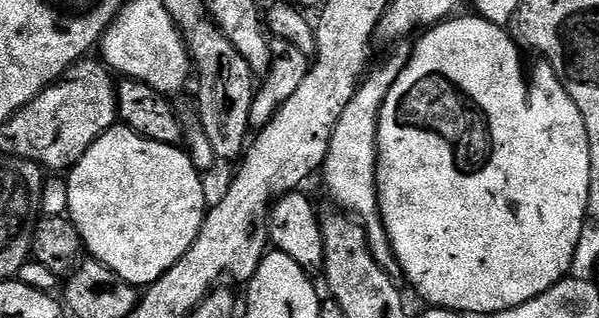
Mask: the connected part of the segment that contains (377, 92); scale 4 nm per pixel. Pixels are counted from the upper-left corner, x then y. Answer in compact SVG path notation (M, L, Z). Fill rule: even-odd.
M395 51L379 68L372 70L359 84L357 93L349 105L345 105L345 113L341 113L341 121L337 121L337 129L333 129L333 137L329 141L329 153L321 168L323 183L336 203L336 208L350 213L358 219L365 231L369 249L373 253L373 261L385 269L390 279L398 280L401 272L399 262L391 248L383 218L379 212L379 190L377 189L377 169L379 168L379 114L385 105L385 97L389 97L389 89L393 89L393 81L405 69L408 52Z

